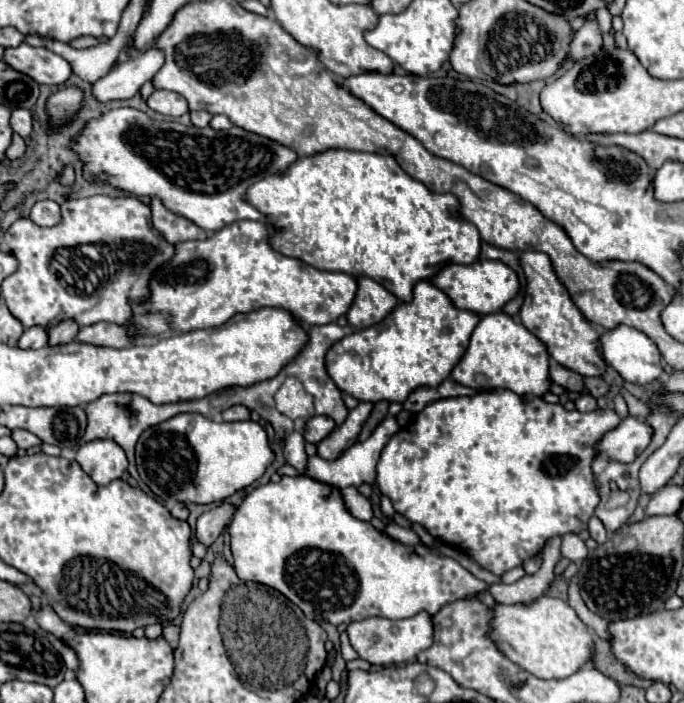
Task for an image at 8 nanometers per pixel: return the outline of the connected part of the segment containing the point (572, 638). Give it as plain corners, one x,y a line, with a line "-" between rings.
540,596
530,604
498,604
490,610
490,640
496,648
514,664
526,672
544,678
558,680
574,674
580,666
592,658
594,636
568,606
568,602
552,596

